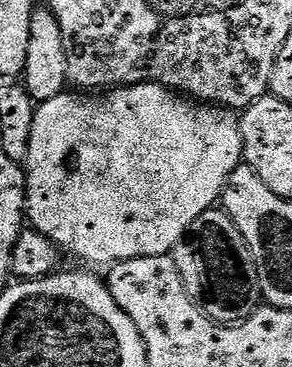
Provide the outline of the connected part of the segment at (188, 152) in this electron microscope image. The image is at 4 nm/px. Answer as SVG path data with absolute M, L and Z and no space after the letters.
M144 82L139 86L117 88L104 96L86 96L81 92L66 92L51 100L40 103L33 111L31 124L31 140L27 148L27 156L23 163L25 176L25 209L32 229L46 235L54 246L90 262L93 266L112 267L114 264L135 260L136 258L159 258L168 255L185 237L185 233L207 211L218 205L225 192L225 185L230 176L242 165L241 123L238 115L228 108L212 104L198 104L188 97L164 86L156 86L153 82Z

